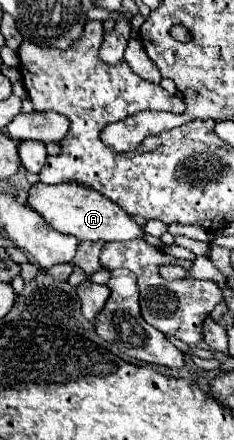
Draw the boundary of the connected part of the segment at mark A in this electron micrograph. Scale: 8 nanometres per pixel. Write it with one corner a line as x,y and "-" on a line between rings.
34,184
28,192
28,206
42,214
42,218
62,234
72,234
78,240
132,240
142,238
142,228
114,202
104,198
92,188
84,188
80,184

